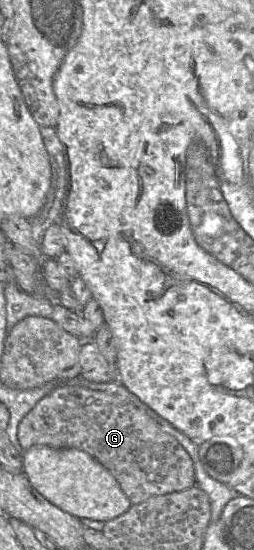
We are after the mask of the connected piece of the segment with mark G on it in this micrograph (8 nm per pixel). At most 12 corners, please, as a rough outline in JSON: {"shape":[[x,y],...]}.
{"shape":[[60,384],[20,422],[24,451],[89,453],[132,505],[196,484],[146,410]]}

